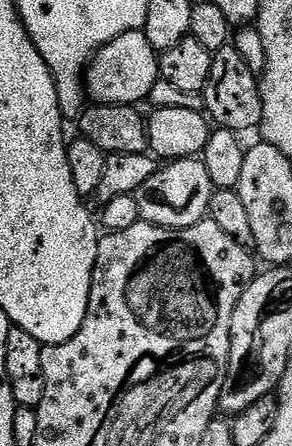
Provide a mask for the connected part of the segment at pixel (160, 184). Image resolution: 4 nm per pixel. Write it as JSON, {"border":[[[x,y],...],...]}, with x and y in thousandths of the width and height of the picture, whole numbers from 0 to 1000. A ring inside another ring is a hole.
{"border":[[[623,352],[613,361],[586,361],[545,374],[521,401],[483,415],[455,439],[483,493],[565,513],[627,513],[685,500],[716,480],[733,428],[699,361],[678,352]]]}

